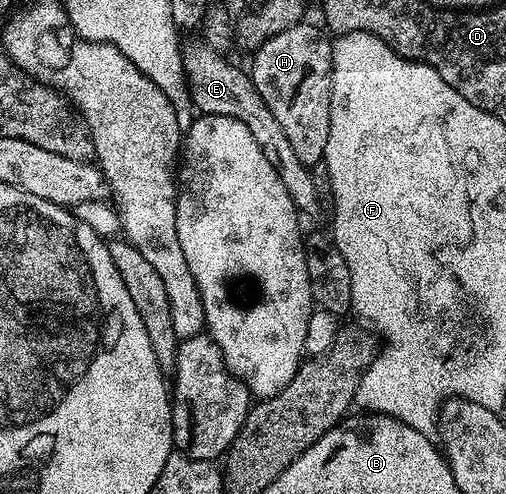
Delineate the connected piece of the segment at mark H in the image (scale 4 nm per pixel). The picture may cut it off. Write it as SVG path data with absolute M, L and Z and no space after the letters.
M310 21L298 23L295 27L284 29L284 33L276 33L264 45L253 52L254 59L248 66L248 74L260 97L267 103L268 109L276 117L284 136L292 145L292 150L300 162L313 165L325 160L326 146L330 136L330 98L332 97L332 57L334 49L331 40L326 40L327 32L321 26L313 27Z

